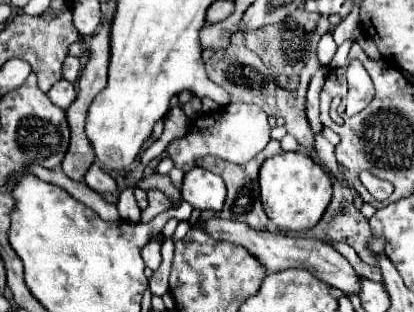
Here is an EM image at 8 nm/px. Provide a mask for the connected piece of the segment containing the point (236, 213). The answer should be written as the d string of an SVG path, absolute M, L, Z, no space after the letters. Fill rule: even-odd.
M270 141L252 161L244 163L244 165L234 165L234 163L228 163L228 161L222 161L222 159L216 159L216 157L204 157L200 159L200 167L220 175L224 181L226 181L226 187L228 187L228 197L226 197L226 203L224 203L224 209L220 211L220 217L228 217L228 219L234 219L234 221L244 221L248 223L250 227L254 229L264 229L266 227L266 215L264 215L264 209L260 205L260 191L258 191L258 169L260 169L260 163L264 163L264 159L268 157L274 157L282 153L280 149L280 143L278 141Z

